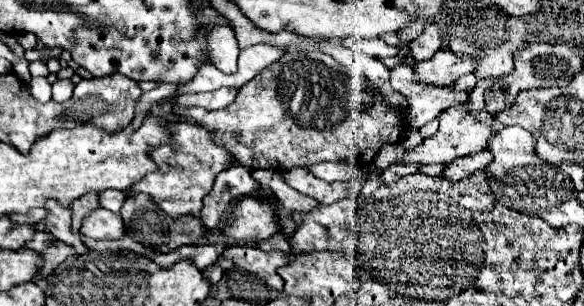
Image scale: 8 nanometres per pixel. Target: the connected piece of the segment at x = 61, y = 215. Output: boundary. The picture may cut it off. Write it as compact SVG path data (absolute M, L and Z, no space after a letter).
M48 202L46 208L50 210L50 216L46 220L42 220L38 224L40 230L48 230L50 234L54 234L58 240L68 242L70 246L76 248L76 254L84 254L88 252L88 248L82 244L82 240L78 238L78 234L74 234L70 230L70 212L62 206L58 206L58 202Z

